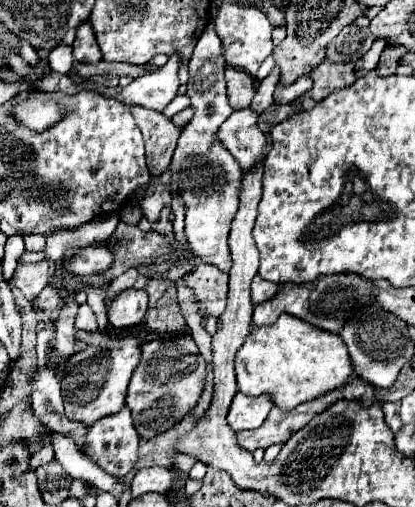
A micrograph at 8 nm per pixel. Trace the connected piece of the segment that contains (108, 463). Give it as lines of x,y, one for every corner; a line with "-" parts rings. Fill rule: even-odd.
126,405
114,413
102,417
88,429
86,453
110,475
124,477
138,457
138,433
132,423
132,413

